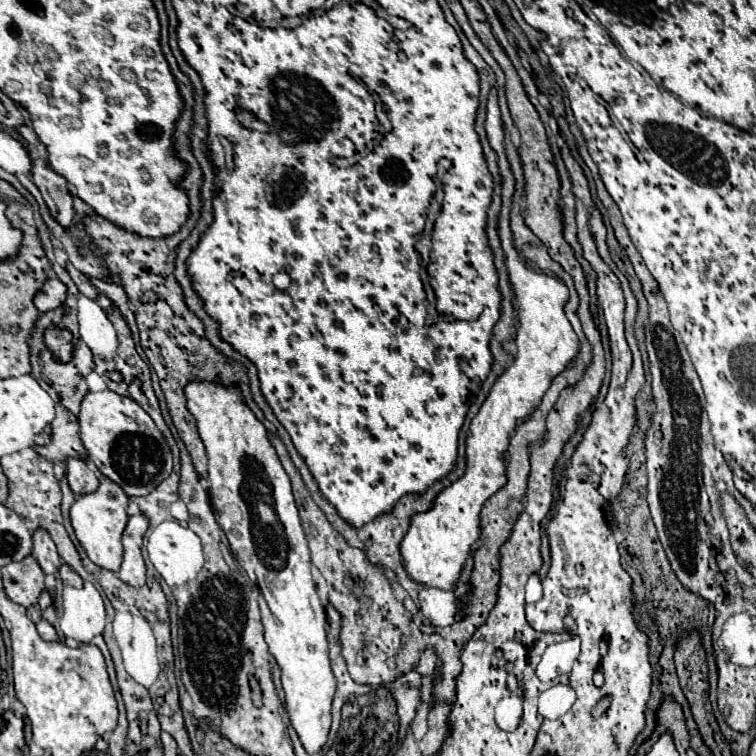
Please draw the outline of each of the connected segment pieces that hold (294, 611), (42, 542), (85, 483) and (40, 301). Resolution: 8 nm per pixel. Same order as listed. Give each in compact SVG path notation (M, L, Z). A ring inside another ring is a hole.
M188 385L188 409L192 409L192 415L198 421L200 437L206 445L208 453L208 479L210 479L210 496L216 511L218 511L218 523L222 531L226 533L232 553L238 561L238 565L248 573L248 577L258 585L260 589L260 613L262 613L262 625L264 625L264 637L270 647L272 657L276 659L282 675L282 689L286 695L286 711L290 717L290 723L306 749L306 753L318 753L324 743L328 741L330 731L330 707L336 693L336 679L330 669L328 659L328 637L326 637L326 613L320 605L318 591L310 573L310 551L306 543L306 535L298 517L298 509L292 497L290 479L280 465L276 451L272 449L264 425L254 417L254 413L240 401L240 393L236 389L216 389L216 385ZM264 503L272 507L276 515L276 525L264 525L260 519L258 505Z
M42 527L36 529L32 533L32 543L34 543L32 555L38 559L42 571L44 573L56 573L60 569L60 557L56 553L56 545L54 545L50 533Z
M78 457L66 459L66 479L68 479L68 485L74 491L74 495L92 493L92 489L96 489L96 485L100 485L94 471L84 463L84 459L78 459Z
M50 279L34 295L34 305L40 313L44 313L44 311L52 311L58 305L62 305L64 299L66 299L66 285L60 279Z

